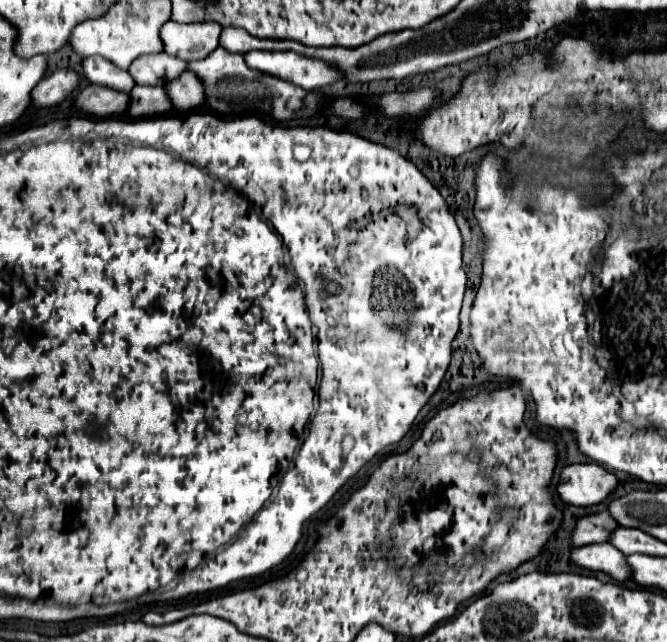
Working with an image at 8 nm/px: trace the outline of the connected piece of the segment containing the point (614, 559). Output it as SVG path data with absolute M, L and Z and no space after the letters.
M587 544L573 548L571 562L593 572L601 570L619 582L631 578L631 572L625 562L625 554L621 554L611 544Z

